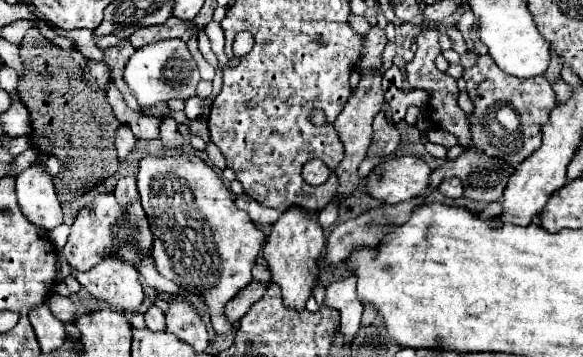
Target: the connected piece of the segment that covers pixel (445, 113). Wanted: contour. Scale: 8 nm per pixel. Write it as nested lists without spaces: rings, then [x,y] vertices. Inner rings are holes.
[[[422,27],[420,35],[416,37],[418,51],[416,51],[416,57],[412,59],[412,63],[406,65],[406,75],[408,75],[408,81],[410,81],[412,87],[420,87],[420,89],[428,91],[430,123],[436,129],[442,129],[442,131],[448,131],[448,133],[456,135],[458,143],[462,143],[462,147],[466,149],[470,145],[470,125],[468,125],[466,113],[458,107],[458,93],[460,91],[458,91],[458,85],[456,85],[456,79],[442,73],[442,71],[438,71],[436,65],[434,65],[434,59],[442,53],[438,37],[440,37],[440,31],[436,27]]]

